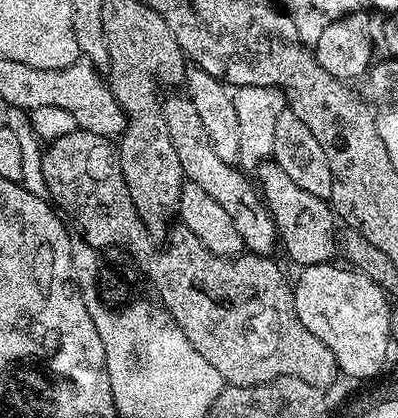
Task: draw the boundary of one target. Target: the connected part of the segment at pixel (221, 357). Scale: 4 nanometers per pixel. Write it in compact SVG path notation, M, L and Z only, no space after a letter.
M181 225L175 227L175 231L173 228L168 235L170 244L150 263L150 279L154 282L155 289L158 290L157 298L160 300L161 306L165 307L166 312L173 317L175 325L182 330L184 337L188 337L192 349L196 349L196 353L200 353L200 357L204 357L204 361L208 361L208 365L214 366L219 371L222 380L231 387L251 387L261 383L270 383L283 375L284 377L300 377L300 381L308 381L308 385L329 389L334 383L334 378L339 378L340 375L336 359L332 357L332 351L328 349L328 345L324 345L324 341L320 341L320 337L315 337L313 333L308 333L308 329L304 329L304 325L296 313L291 280L286 280L285 273L273 263L273 258L253 253L243 253L237 257L217 255L202 244L200 237L196 237L196 233L192 233Z

